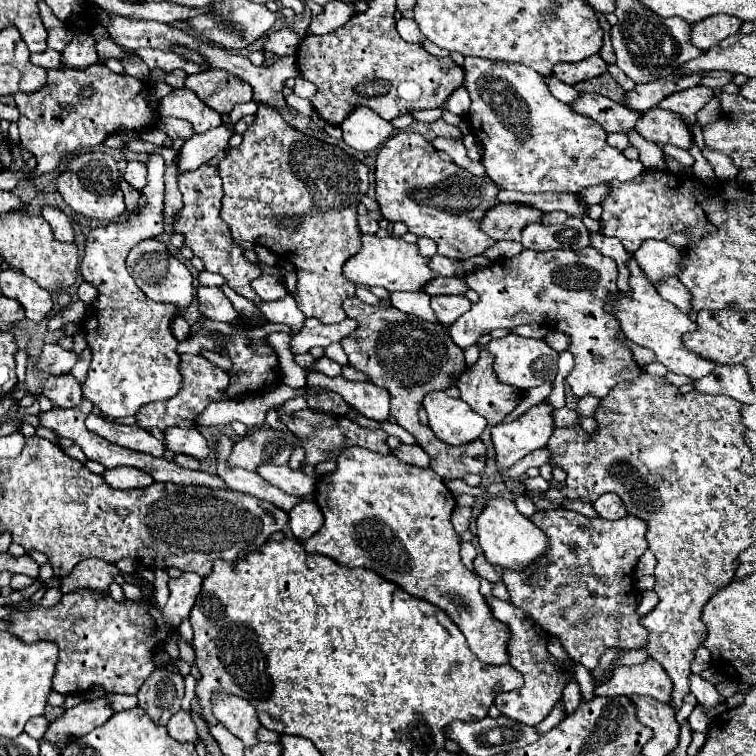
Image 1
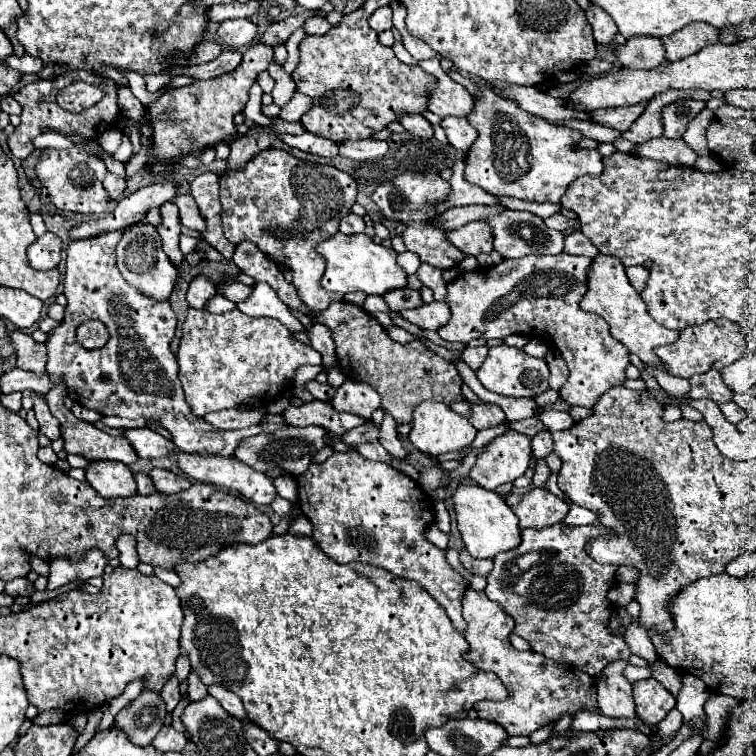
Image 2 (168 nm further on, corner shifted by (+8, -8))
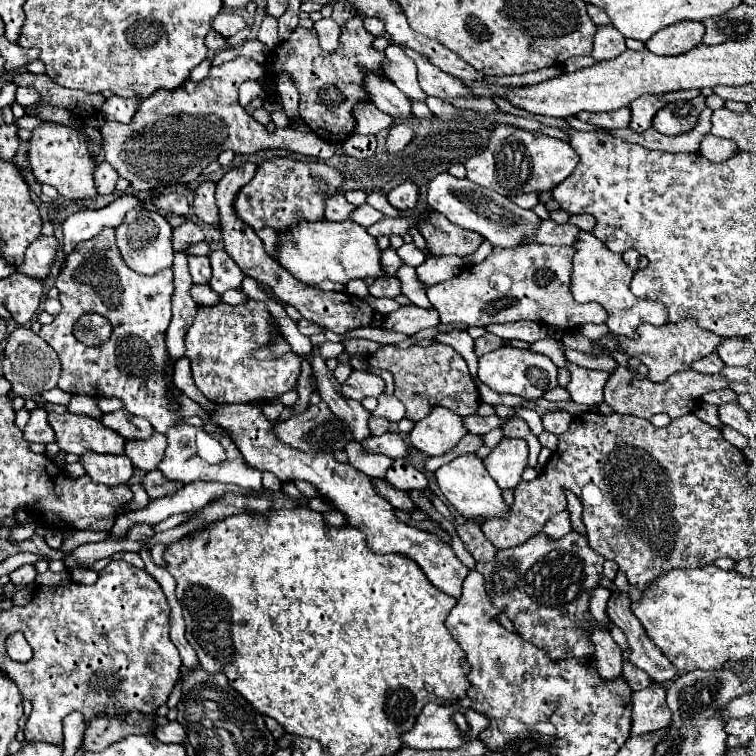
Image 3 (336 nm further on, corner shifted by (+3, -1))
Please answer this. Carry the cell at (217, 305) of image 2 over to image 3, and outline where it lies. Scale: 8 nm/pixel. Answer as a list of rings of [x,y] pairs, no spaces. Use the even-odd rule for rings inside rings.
[[[193,285],[193,299],[199,305],[215,305],[221,301],[221,295],[211,291],[209,285]]]

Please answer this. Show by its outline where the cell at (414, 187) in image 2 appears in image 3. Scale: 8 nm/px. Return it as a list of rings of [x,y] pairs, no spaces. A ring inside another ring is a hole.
[[[405,181],[399,187],[395,187],[393,191],[389,191],[387,201],[399,211],[413,209],[417,205],[417,201],[419,201],[419,187],[415,183],[411,183],[411,181]]]

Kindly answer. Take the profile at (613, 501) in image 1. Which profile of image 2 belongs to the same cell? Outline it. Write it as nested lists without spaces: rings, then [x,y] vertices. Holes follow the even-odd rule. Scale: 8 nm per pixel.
[[[576,504],[570,506],[570,512],[566,514],[566,518],[562,520],[562,524],[566,526],[582,526],[582,524],[598,524],[598,516],[594,512],[590,512],[588,508],[580,508]]]

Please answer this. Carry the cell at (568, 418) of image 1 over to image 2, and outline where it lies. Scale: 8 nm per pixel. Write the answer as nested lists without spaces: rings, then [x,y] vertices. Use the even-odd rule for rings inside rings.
[[[526,418],[526,420],[518,420],[518,422],[506,422],[508,428],[526,434],[528,438],[532,438],[538,430],[544,430],[544,424],[538,418]]]

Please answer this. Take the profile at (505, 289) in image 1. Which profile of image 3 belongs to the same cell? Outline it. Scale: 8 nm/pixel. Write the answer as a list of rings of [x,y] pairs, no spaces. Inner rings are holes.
[[[519,245],[513,249],[495,247],[493,253],[471,267],[465,267],[455,279],[431,285],[427,289],[427,297],[431,305],[439,311],[443,325],[467,325],[467,327],[487,327],[493,323],[509,323],[509,321],[535,321],[547,327],[557,327],[559,331],[577,331],[585,323],[601,325],[607,321],[607,311],[599,303],[577,303],[571,293],[571,275],[573,275],[573,255],[575,247],[553,247],[553,245]]]

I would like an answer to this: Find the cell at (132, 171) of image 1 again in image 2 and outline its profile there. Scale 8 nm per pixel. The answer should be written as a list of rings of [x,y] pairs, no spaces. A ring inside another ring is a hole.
[[[106,174],[106,178],[104,178],[104,188],[106,188],[106,192],[108,192],[108,196],[110,198],[120,198],[122,196],[122,192],[126,190],[126,182],[124,182],[124,178],[120,178],[120,176],[114,176],[114,174]]]

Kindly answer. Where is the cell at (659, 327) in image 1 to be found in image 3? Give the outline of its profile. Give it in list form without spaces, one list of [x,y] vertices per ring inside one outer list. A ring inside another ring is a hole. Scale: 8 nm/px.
[[[583,233],[579,235],[579,243],[575,243],[577,253],[573,257],[573,281],[571,281],[571,293],[579,303],[591,303],[597,301],[605,307],[609,313],[607,317],[607,327],[613,335],[617,337],[627,337],[635,339],[637,327],[641,323],[651,323],[651,325],[665,325],[667,323],[667,309],[659,303],[651,303],[645,299],[639,299],[631,293],[629,285],[633,279],[633,271],[625,265],[619,253],[609,251],[603,241],[599,241],[593,233]]]

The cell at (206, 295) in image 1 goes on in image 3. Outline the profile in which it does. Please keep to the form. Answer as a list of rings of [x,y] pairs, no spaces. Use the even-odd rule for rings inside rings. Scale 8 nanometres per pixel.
[[[189,257],[189,271],[193,277],[193,283],[207,283],[211,279],[211,265],[209,257]]]

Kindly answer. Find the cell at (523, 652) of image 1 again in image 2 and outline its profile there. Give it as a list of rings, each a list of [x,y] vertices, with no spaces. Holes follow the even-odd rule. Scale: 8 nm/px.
[[[472,588],[466,590],[462,598],[462,616],[466,620],[464,638],[470,646],[466,658],[474,666],[486,672],[494,672],[510,694],[504,702],[476,702],[474,708],[478,718],[500,724],[510,736],[530,736],[534,730],[558,722],[564,714],[574,716],[580,710],[598,712],[594,678],[572,666],[562,666],[554,660],[546,660],[538,652],[514,650],[508,640],[514,628],[514,620],[502,610],[502,606],[498,606],[498,602],[488,600],[484,592],[476,592]]]

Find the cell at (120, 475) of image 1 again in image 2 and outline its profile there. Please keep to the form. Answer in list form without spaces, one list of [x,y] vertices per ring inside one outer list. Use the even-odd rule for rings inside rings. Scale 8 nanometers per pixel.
[[[96,460],[84,468],[86,482],[104,498],[134,496],[136,482],[128,466],[114,460]]]

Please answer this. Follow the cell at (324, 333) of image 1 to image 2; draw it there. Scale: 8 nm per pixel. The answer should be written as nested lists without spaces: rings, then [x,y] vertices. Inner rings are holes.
[[[188,308],[180,336],[178,366],[186,402],[196,416],[242,406],[266,406],[284,386],[294,382],[294,372],[304,364],[322,364],[322,356],[298,342],[274,318],[250,318],[240,310],[210,314]]]

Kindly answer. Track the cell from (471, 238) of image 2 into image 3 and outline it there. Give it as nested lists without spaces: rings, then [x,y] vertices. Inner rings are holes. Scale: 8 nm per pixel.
[[[429,209],[429,221],[419,227],[421,235],[427,239],[427,247],[433,255],[471,255],[485,239],[483,235],[453,225],[445,215]]]

